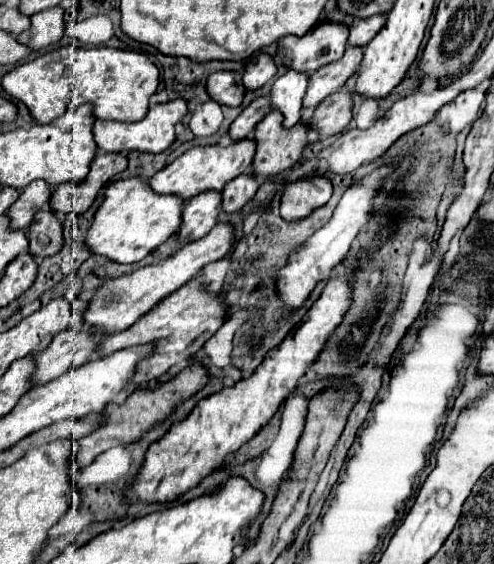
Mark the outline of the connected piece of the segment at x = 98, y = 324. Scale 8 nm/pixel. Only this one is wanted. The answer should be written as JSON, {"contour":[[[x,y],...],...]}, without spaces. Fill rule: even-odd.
{"contour":[[[219,223],[203,239],[183,245],[175,253],[175,257],[171,255],[163,261],[157,261],[157,263],[151,263],[147,267],[135,269],[133,273],[127,273],[127,275],[121,275],[121,277],[115,277],[115,279],[105,279],[97,287],[97,291],[91,297],[87,309],[83,311],[83,321],[99,335],[113,335],[117,331],[129,329],[143,313],[153,309],[159,301],[163,301],[163,297],[167,297],[173,291],[177,291],[179,287],[183,287],[205,265],[223,259],[225,253],[231,249],[233,241],[235,241],[233,227],[229,223]]]}

